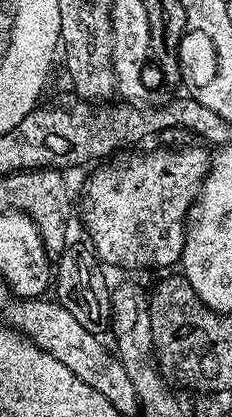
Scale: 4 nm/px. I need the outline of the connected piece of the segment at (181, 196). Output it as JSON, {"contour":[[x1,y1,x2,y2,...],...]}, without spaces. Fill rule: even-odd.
{"contour":[[155,149,124,161,100,164,103,166,88,179,83,189,83,225,87,228,86,240,104,266,120,265,127,269,136,265,143,269,146,265,156,265,163,269,159,271,167,271,182,262,191,207,196,204,211,167,212,154,203,149]]}

